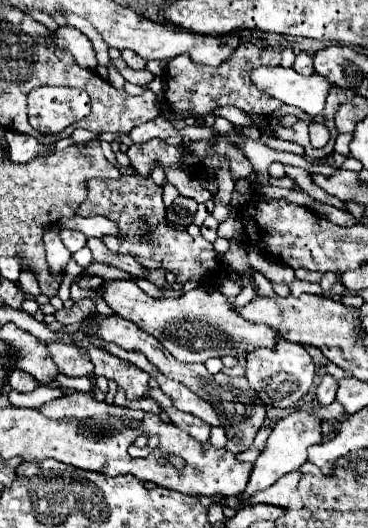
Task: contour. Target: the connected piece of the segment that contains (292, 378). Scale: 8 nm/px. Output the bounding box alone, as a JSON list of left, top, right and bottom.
[246,339,316,407]

